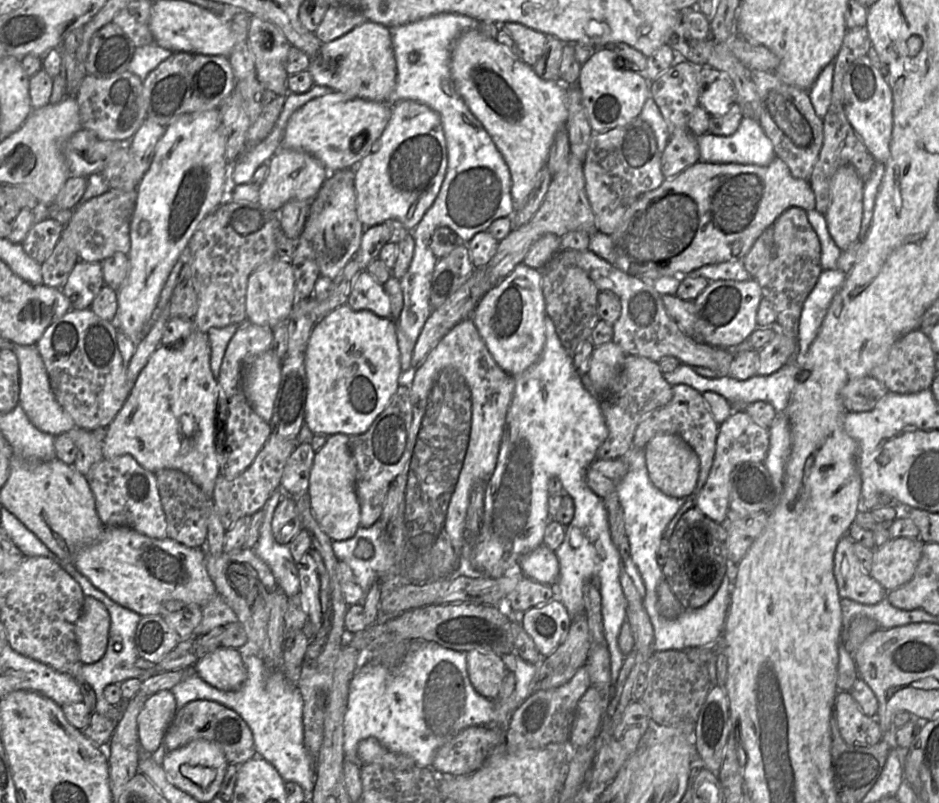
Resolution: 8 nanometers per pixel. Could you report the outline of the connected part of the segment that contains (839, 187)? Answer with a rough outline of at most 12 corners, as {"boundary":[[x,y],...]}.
{"boundary":[[851,165],[830,182],[826,222],[843,251],[857,240],[865,181]]}

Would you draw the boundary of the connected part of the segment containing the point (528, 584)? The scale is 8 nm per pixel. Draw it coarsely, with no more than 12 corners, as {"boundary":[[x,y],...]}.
{"boundary":[[523,576],[506,598],[516,613],[553,599],[554,585]]}

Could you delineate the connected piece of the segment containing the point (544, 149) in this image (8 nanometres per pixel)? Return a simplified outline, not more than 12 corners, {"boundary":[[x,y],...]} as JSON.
{"boundary":[[480,30],[459,95],[510,170],[516,211],[566,127],[567,87]]}

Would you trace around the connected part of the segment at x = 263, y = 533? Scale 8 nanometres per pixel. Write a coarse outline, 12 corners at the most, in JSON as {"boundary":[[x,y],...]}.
{"boundary":[[275,490],[263,506],[253,550],[291,598],[300,592],[298,566],[289,545],[271,528],[284,494]]}

